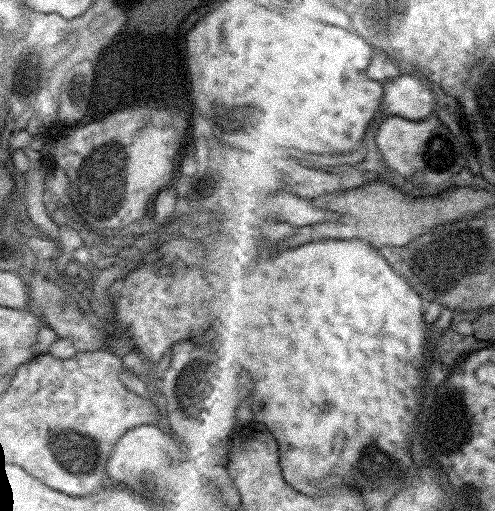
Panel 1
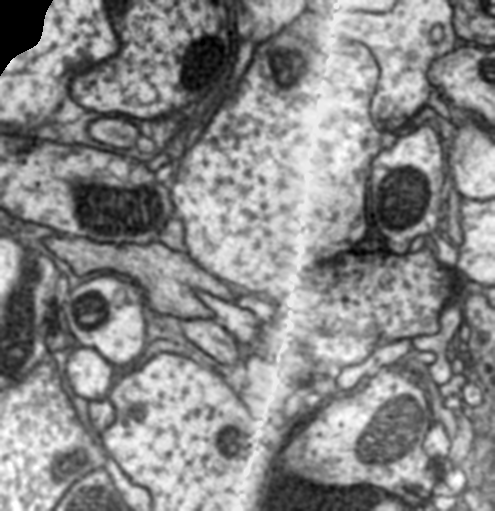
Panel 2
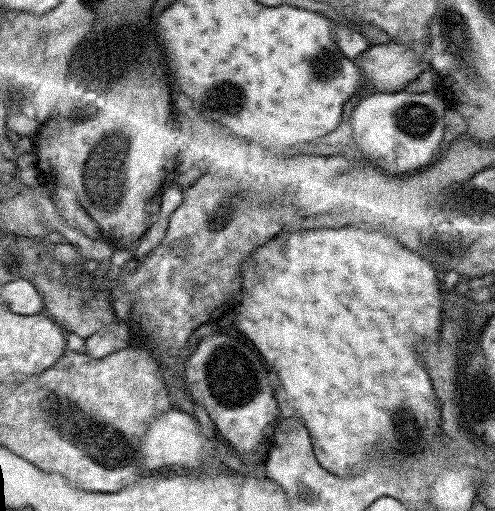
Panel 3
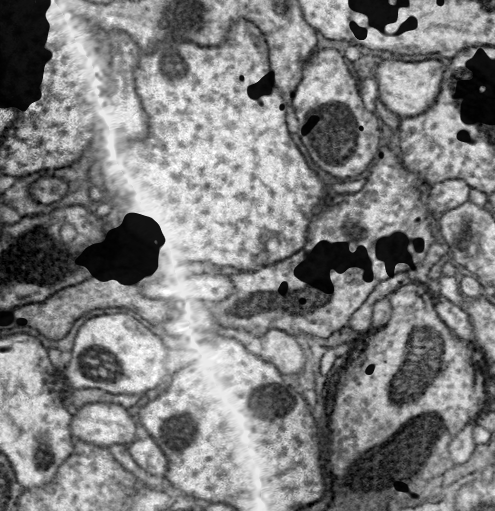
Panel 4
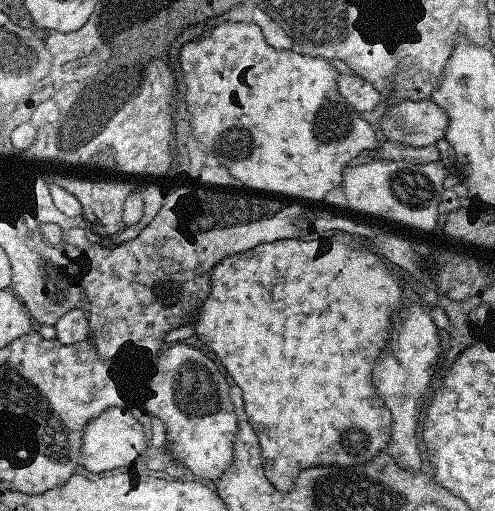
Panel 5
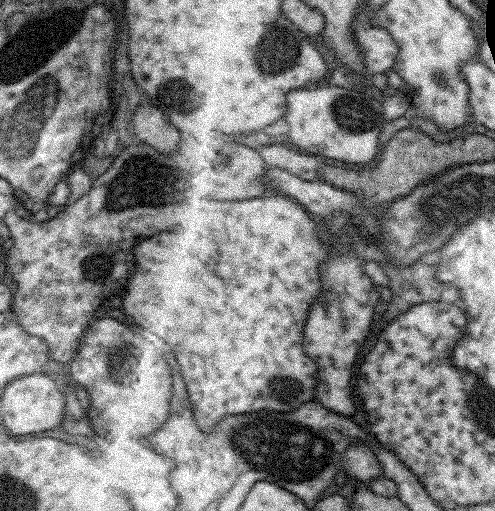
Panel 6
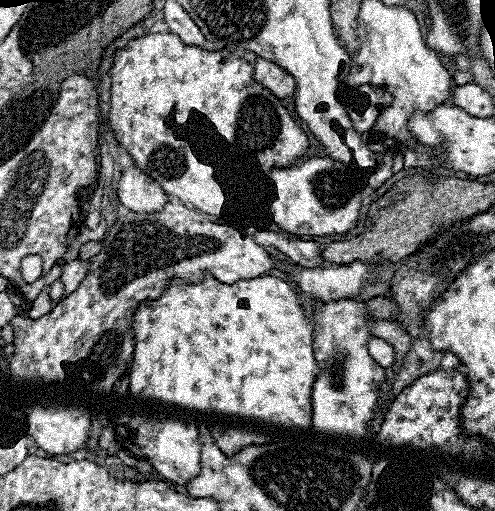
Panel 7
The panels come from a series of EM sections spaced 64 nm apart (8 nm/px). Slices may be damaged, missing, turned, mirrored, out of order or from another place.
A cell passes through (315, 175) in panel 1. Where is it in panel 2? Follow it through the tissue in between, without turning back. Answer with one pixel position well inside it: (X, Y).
(208, 335)

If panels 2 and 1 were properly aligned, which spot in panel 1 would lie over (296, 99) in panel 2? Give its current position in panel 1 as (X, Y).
(353, 436)

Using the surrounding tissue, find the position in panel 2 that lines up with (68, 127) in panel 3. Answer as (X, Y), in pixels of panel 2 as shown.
(396, 493)

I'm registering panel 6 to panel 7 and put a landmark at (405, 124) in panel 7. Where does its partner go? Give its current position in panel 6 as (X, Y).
(424, 70)

